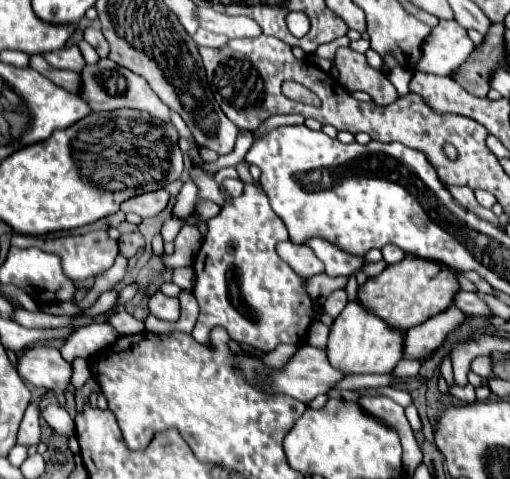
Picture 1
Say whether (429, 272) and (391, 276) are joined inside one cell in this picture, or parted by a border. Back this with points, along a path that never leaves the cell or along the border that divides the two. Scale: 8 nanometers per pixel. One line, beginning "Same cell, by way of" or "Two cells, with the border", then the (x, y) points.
Same cell, by way of (413, 264)

